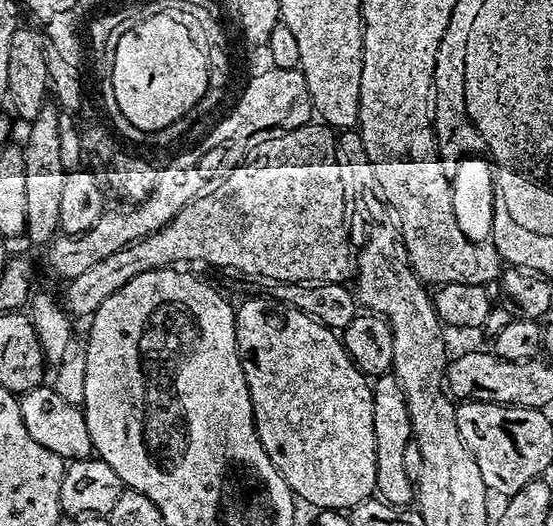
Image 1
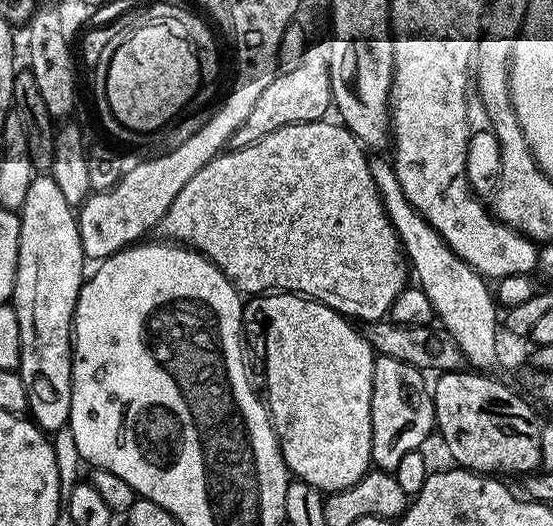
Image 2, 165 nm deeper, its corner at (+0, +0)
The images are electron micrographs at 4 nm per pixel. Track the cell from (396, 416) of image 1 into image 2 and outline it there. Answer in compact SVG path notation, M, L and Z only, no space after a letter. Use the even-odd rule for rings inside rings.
M376 356L372 379L372 463L379 471L395 473L398 462L411 452L421 451L436 428L436 407L432 401L430 384L424 381L425 373L419 368L400 362L397 358Z

